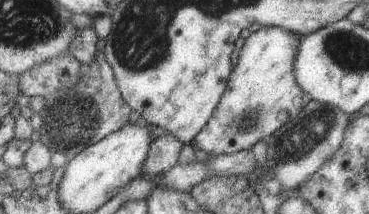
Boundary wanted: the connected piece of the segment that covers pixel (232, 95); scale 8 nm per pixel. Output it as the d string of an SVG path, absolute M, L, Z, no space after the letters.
M260 27L256 32L249 33L239 49L237 62L230 72L219 102L215 105L207 122L193 136L192 146L213 157L249 149L255 142L268 137L274 130L301 111L304 104L311 98L299 88L293 76L292 68L297 43L298 36L282 28Z

